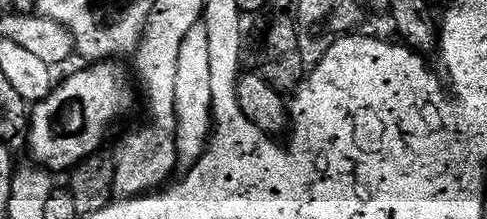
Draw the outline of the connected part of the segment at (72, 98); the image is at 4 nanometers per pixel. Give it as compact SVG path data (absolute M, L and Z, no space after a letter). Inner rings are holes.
M104 59L99 63L100 65L92 65L89 69L80 69L77 73L72 73L68 78L65 79L64 82L57 84L51 90L49 90L48 94L44 96L44 100L35 102L31 106L30 109L30 124L26 129L26 138L28 137L28 149L32 152L33 157L31 157L35 164L43 165L45 169L49 171L57 171L56 169L65 169L65 171L71 171L76 168L77 165L80 164L81 161L85 161L86 158L92 156L93 153L97 152L101 148L100 144L104 141L104 136L108 133L108 128L111 127L112 124L115 123L119 117L124 117L127 115L128 111L132 107L132 89L134 93L134 85L128 82L128 73L123 69L120 65L115 65L115 60L112 59Z

